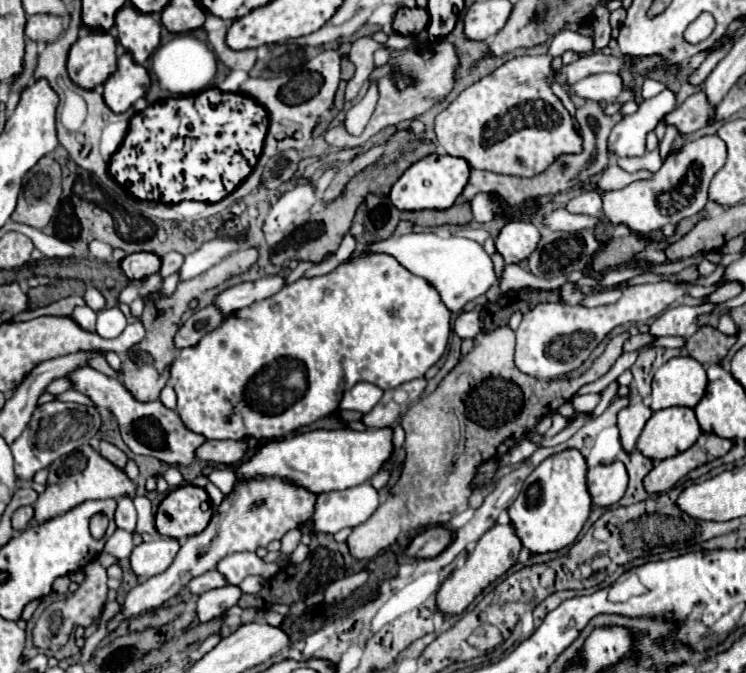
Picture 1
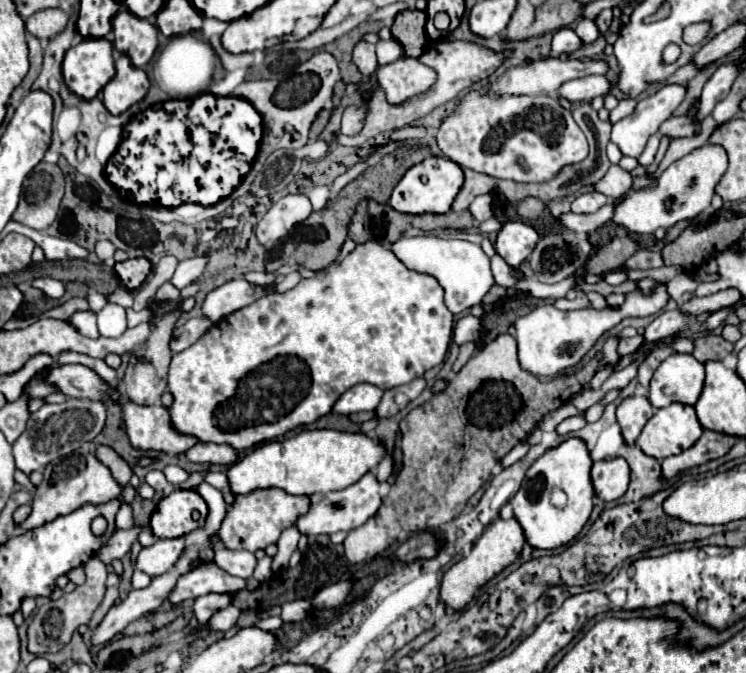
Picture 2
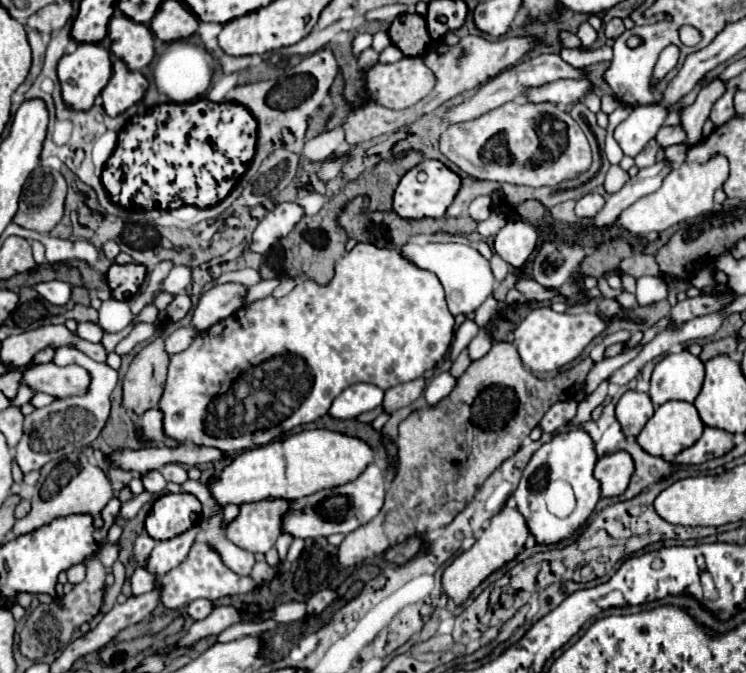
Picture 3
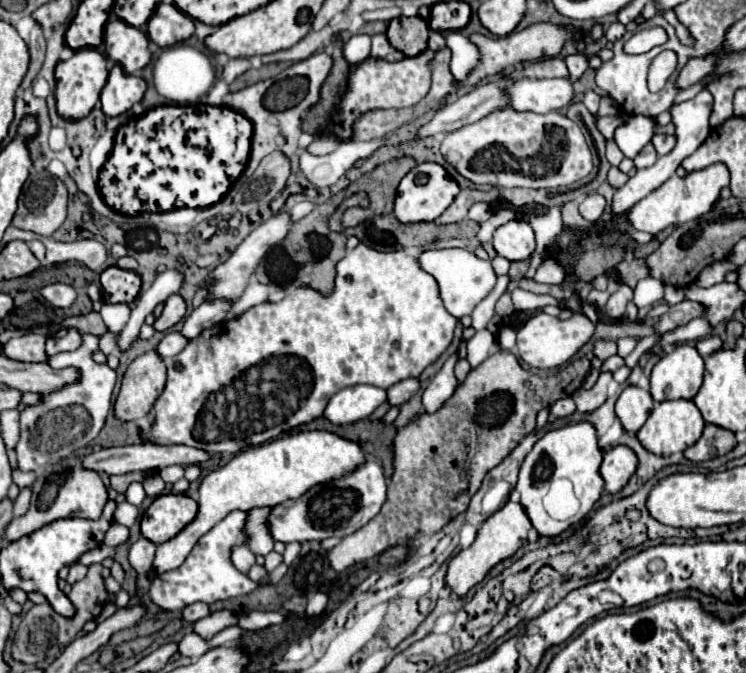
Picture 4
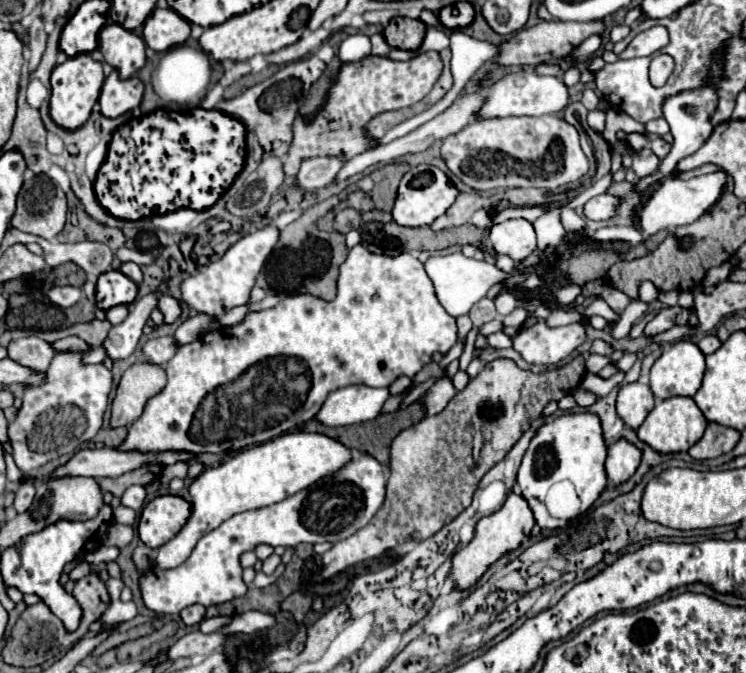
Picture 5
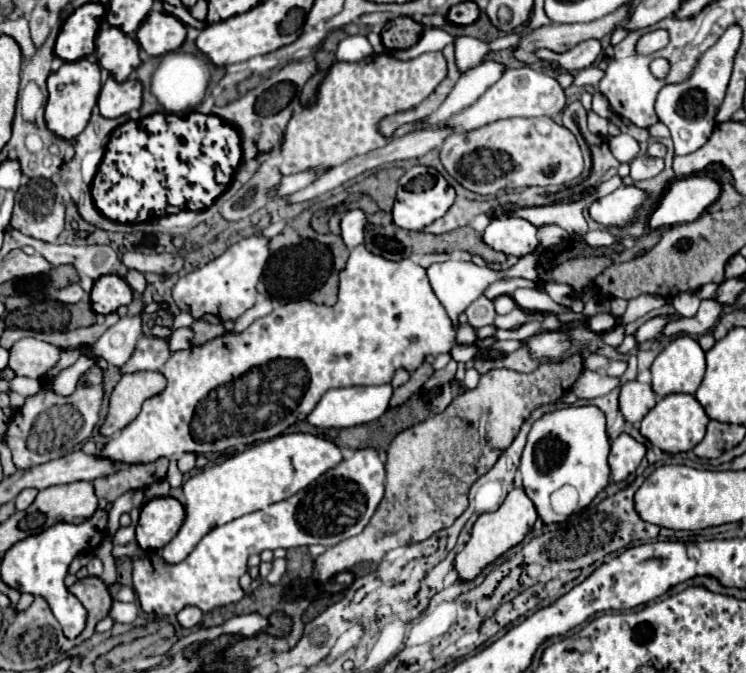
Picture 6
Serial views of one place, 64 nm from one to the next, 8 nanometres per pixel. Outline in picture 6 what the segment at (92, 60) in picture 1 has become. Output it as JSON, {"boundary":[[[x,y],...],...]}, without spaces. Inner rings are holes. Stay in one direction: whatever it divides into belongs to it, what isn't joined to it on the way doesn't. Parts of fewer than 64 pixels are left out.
{"boundary":[[[80,58],[74,62],[64,62],[56,72],[48,76],[48,104],[46,104],[46,122],[52,132],[58,136],[72,140],[78,136],[90,120],[92,108],[96,106],[100,92],[100,66],[98,62],[90,62],[88,58]]]}

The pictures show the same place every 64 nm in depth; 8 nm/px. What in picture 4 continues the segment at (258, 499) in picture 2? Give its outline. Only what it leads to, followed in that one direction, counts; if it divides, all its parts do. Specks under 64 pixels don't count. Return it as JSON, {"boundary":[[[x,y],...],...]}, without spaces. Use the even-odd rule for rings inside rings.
{"boundary":[[[252,508],[246,512],[246,522],[244,522],[244,534],[248,536],[248,548],[254,554],[262,554],[266,556],[272,546],[272,534],[268,532],[268,512],[272,512],[272,508]]]}

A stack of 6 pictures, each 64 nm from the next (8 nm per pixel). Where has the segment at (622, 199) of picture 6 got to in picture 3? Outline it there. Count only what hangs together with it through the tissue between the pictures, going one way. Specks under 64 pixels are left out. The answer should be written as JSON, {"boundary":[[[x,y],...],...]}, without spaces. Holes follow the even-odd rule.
{"boundary":[[[586,194],[586,196],[582,196],[576,202],[574,212],[580,218],[592,218],[602,206],[604,206],[604,196],[600,196],[600,194]]]}

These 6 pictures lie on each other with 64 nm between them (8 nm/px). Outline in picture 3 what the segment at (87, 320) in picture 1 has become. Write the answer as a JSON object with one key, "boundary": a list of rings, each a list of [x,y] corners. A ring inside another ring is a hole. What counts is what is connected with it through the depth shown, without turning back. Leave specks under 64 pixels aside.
{"boundary":[[[78,322],[78,334],[82,338],[90,340],[90,342],[100,342],[102,336],[104,336],[104,332],[100,330],[100,326],[96,322]],[[80,328],[88,328],[88,332],[86,330],[80,330]]]}

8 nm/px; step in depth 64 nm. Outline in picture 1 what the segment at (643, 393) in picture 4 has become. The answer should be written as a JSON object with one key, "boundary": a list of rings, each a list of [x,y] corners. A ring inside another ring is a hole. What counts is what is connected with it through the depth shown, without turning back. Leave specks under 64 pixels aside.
{"boundary":[[[636,402],[620,410],[618,414],[618,430],[620,430],[620,442],[624,452],[636,450],[636,440],[644,428],[644,424],[650,418],[650,408],[644,406],[644,402]]]}

